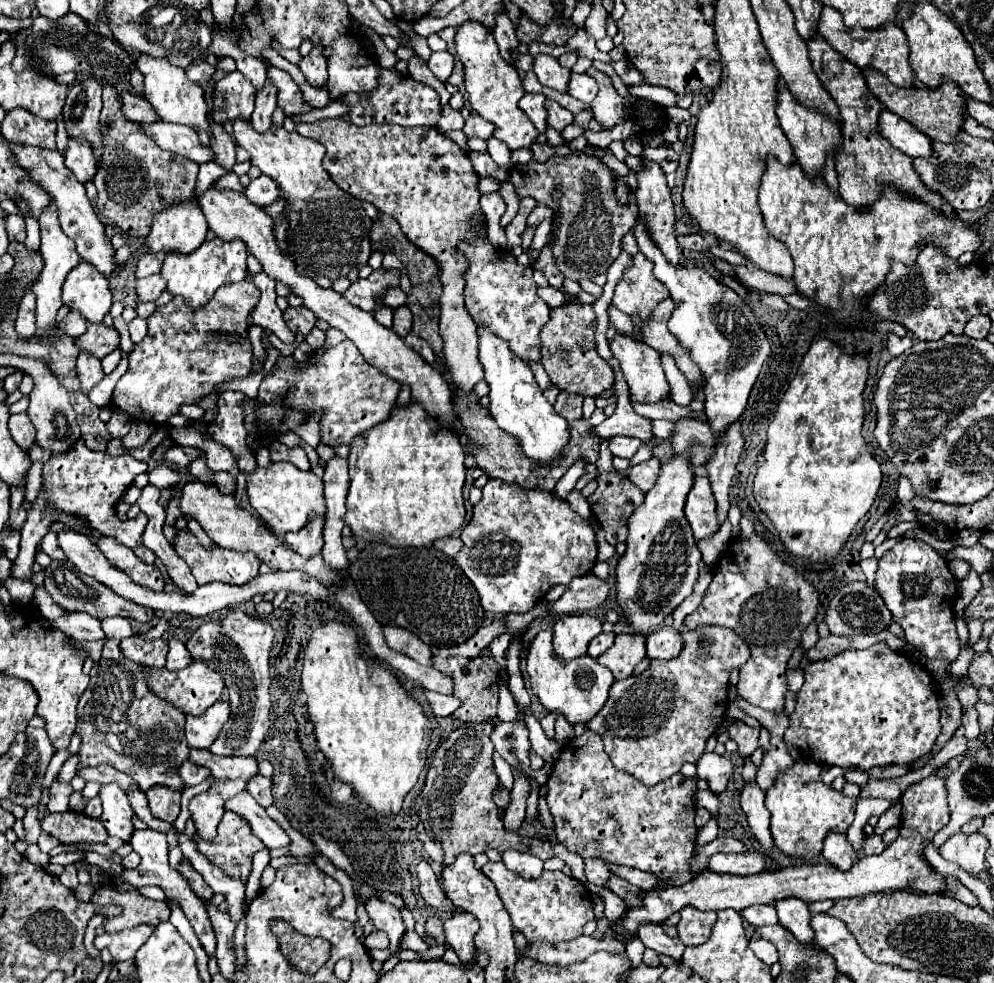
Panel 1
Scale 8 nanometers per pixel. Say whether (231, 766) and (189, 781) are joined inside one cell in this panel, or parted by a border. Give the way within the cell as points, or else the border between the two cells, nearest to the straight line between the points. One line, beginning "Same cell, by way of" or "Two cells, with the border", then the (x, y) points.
Two cells, with the border (187, 760), (194, 762), (194, 765), (204, 766), (205, 768), (208, 768), (210, 770), (211, 777)

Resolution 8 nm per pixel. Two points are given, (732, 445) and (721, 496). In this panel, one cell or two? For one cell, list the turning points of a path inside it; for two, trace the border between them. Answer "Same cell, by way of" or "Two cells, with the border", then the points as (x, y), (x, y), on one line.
Same cell, by way of (724, 471)

